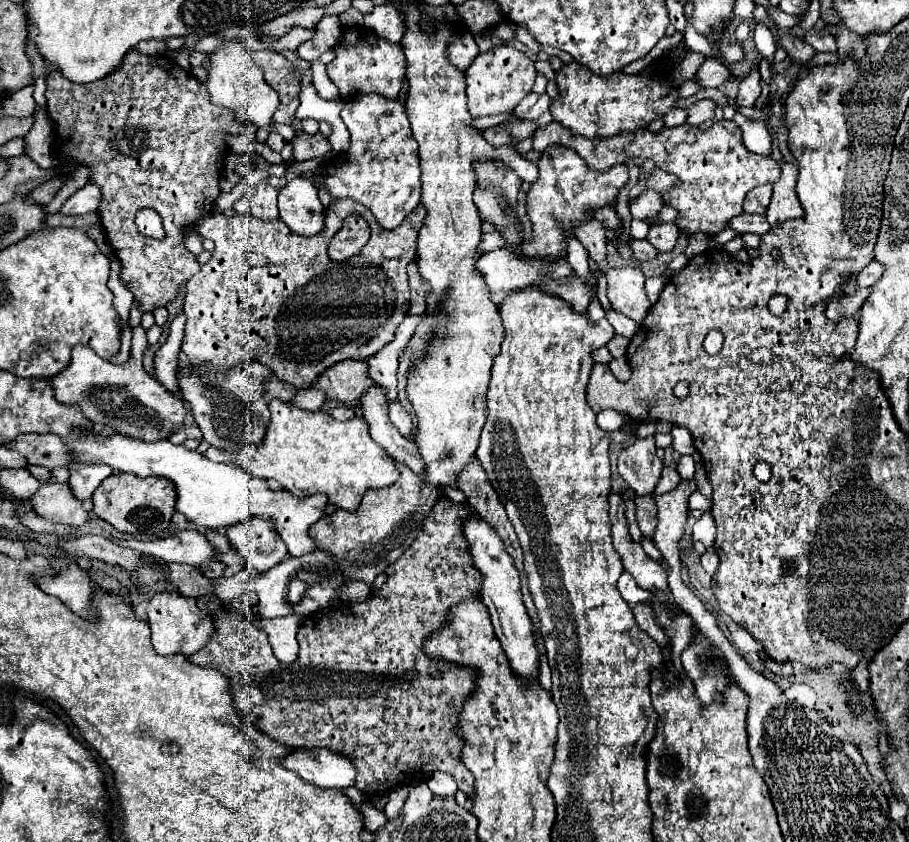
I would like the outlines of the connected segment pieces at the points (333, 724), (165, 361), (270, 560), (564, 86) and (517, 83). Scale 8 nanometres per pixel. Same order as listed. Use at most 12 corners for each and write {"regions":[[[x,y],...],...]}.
{"regions":[[[438,500],[388,580],[302,620],[292,664],[224,608],[190,662],[244,720],[376,794],[440,770],[478,672],[428,636],[482,572]],[[186,318],[170,324],[166,344],[156,352],[154,376],[178,396],[178,352]],[[270,520],[228,530],[230,546],[256,572],[284,560],[286,544]],[[666,56],[644,72],[556,72],[548,110],[574,136],[610,138],[676,108]],[[512,46],[466,70],[472,118],[512,112],[530,94],[534,62]]]}

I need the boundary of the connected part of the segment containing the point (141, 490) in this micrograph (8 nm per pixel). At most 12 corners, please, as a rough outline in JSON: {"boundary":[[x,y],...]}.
{"boundary":[[110,474],[94,514],[126,534],[160,536],[174,514],[170,480]]}

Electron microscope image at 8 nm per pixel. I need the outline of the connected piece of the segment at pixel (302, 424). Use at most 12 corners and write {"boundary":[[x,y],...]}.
{"boundary":[[276,398],[258,448],[212,462],[358,510],[398,480],[364,418]]}

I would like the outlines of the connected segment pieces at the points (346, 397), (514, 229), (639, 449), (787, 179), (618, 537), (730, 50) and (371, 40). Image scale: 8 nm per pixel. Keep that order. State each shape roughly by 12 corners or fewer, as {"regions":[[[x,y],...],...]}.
{"regions":[[[344,360],[326,368],[310,388],[358,406],[374,384],[368,364]],[[500,162],[476,164],[482,220],[518,244],[522,180]],[[654,436],[618,456],[618,472],[638,496],[654,492],[664,464]],[[782,164],[766,218],[770,226],[802,216],[796,198],[798,168]],[[610,494],[614,548],[644,590],[670,594],[666,572],[630,538],[626,506]],[[738,44],[720,46],[726,64],[740,62],[744,52]],[[346,26],[330,80],[346,100],[398,100],[406,60],[400,44]]]}

